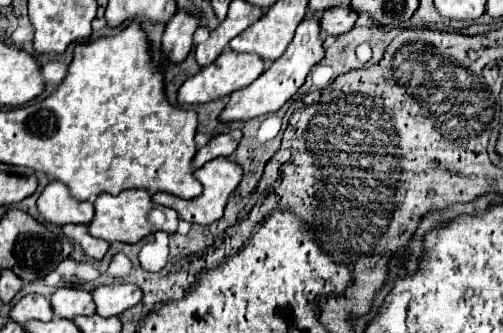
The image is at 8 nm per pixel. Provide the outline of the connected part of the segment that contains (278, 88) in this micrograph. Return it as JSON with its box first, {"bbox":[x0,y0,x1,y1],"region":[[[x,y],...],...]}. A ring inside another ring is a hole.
{"bbox":[220,18,324,122],"region":[[[304,18],[300,26],[296,28],[294,40],[286,48],[286,52],[280,56],[280,60],[272,62],[270,68],[266,68],[250,86],[240,88],[228,96],[228,104],[220,114],[220,122],[234,122],[234,120],[252,120],[256,116],[274,114],[284,102],[288,102],[304,84],[310,68],[320,62],[324,56],[322,40],[320,40],[320,24],[318,18]]]}

